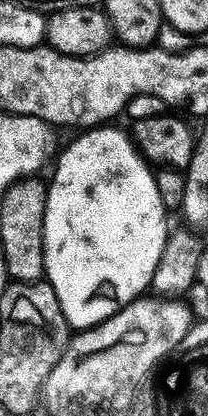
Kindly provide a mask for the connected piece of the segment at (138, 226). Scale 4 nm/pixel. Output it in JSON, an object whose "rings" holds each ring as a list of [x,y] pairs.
{"rings":[[[100,125],[84,130],[63,152],[58,152],[57,158],[54,160],[55,172],[49,178],[49,186],[47,188],[47,204],[45,205],[45,229],[43,236],[45,237],[45,272],[46,282],[50,283],[53,293],[57,297],[57,301],[61,305],[61,313],[67,319],[68,328],[74,329],[76,332],[87,330],[88,327],[95,327],[98,323],[103,323],[111,315],[127,306],[137,298],[140,298],[150,288],[151,278],[157,269],[157,265],[161,261],[161,253],[167,248],[167,240],[169,238],[169,230],[167,231],[167,215],[168,208],[163,206],[161,201],[161,193],[157,193],[157,185],[155,184],[155,171],[149,166],[148,160],[144,159],[139,153],[139,148],[135,146],[132,136],[127,135],[117,128],[111,127],[115,125]]]}

